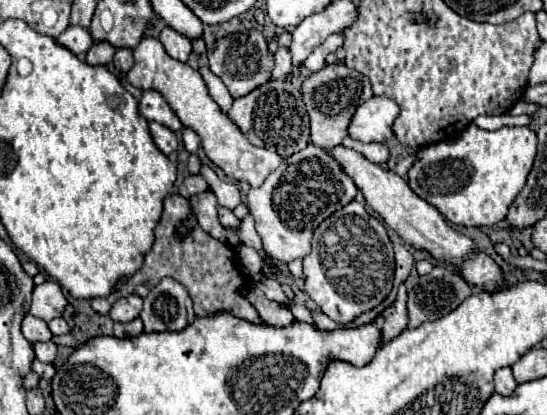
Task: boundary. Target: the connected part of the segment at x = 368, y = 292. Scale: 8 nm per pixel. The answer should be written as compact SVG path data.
M353 200L345 208L337 210L333 216L329 216L325 222L319 224L319 228L313 234L313 250L303 258L303 270L305 270L305 292L311 296L311 300L335 322L349 324L363 312L379 306L393 286L393 246L387 236L385 226L375 220L361 202Z

